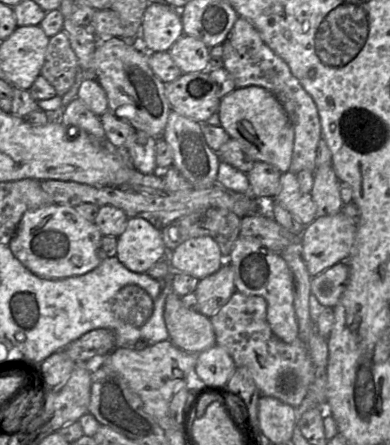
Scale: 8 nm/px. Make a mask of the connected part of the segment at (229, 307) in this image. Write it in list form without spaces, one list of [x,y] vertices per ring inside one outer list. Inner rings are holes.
[[[235,291],[226,305],[210,317],[210,321],[214,327],[217,344],[230,354],[236,367],[248,369],[261,395],[277,398],[296,409],[304,408],[304,400],[313,382],[315,367],[306,345],[299,338],[293,343],[285,343],[273,333],[267,320],[267,301],[263,297]]]

